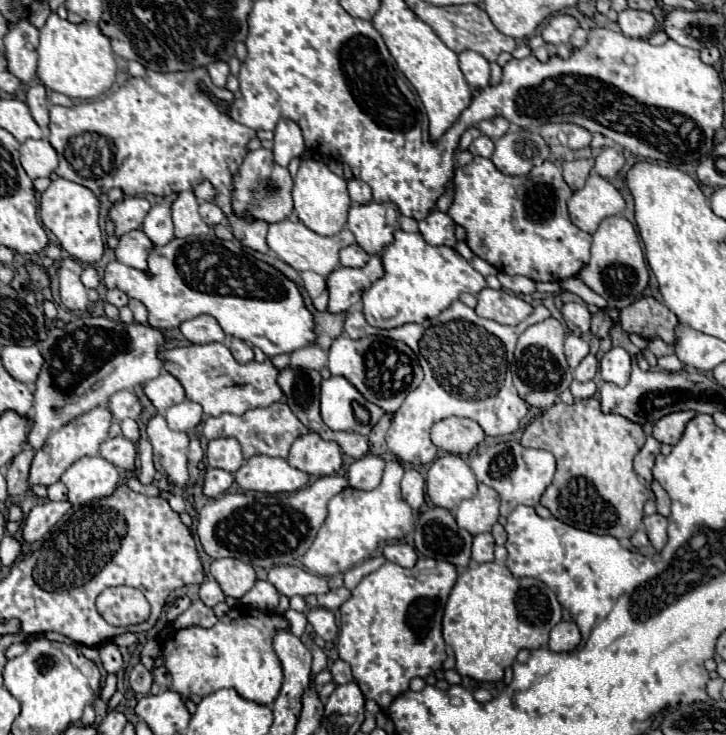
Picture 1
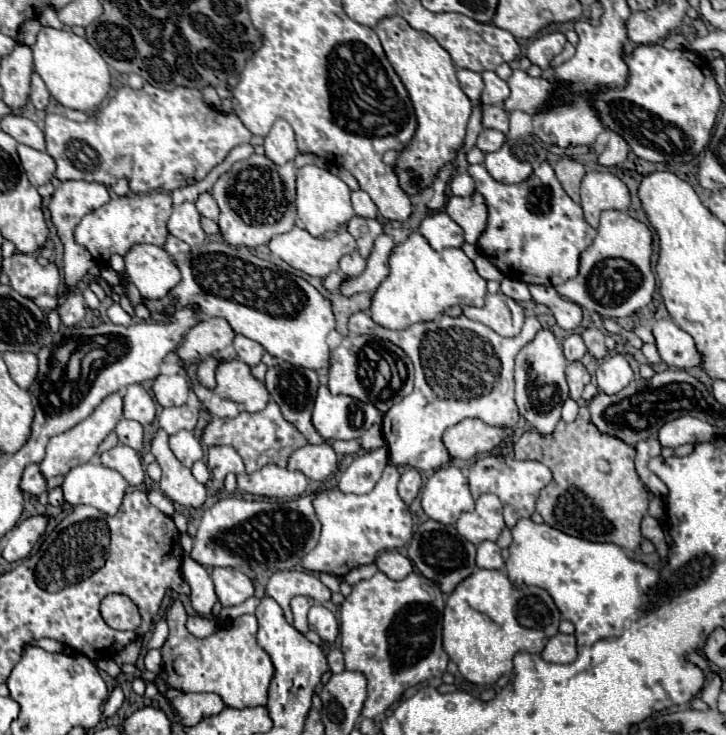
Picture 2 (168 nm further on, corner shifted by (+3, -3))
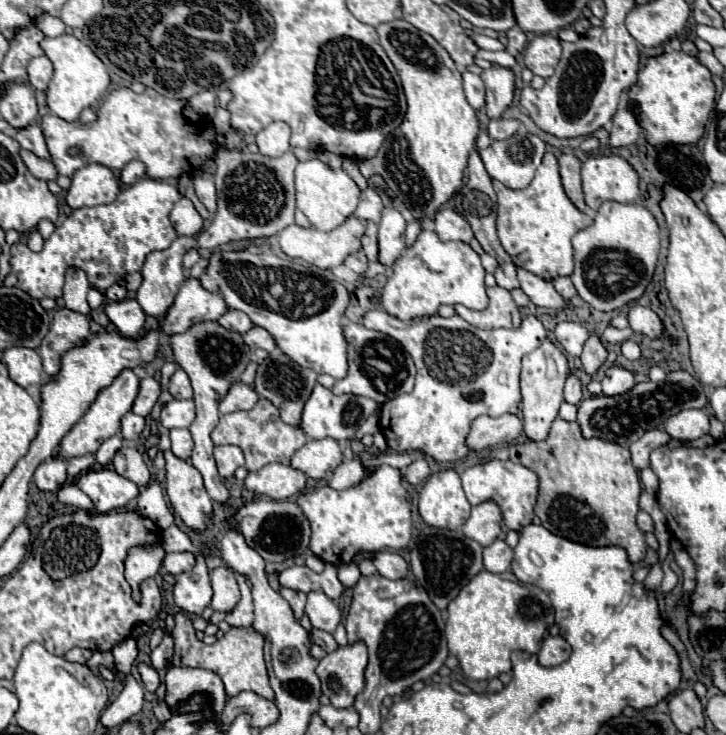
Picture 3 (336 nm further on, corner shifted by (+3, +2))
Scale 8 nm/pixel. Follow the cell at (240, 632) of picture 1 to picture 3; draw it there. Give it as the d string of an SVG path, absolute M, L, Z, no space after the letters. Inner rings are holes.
M176 612L174 620L176 620L176 626L172 630L172 638L174 638L174 660L172 662L174 664L216 672L222 678L222 682L226 686L226 694L230 698L238 696L244 690L256 692L258 696L262 696L266 700L274 698L274 692L272 692L272 688L268 684L268 672L266 672L264 654L262 654L264 636L258 634L252 626L248 626L248 628L236 628L236 626L232 626L214 644L204 644L202 640L196 638L196 630L194 630L192 620L190 620L188 614Z

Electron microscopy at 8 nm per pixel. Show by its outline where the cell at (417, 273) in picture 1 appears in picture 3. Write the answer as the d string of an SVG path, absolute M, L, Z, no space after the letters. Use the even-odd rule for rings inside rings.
M422 230L412 246L394 262L392 276L382 290L382 308L398 320L434 316L442 304L464 304L472 310L486 308L484 268L480 256L464 242L440 242L436 232Z

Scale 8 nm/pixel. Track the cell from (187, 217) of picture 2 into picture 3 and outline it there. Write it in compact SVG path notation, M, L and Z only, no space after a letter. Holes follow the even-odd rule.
M180 198L172 212L170 212L170 222L174 226L174 230L182 236L196 236L200 234L202 226L204 226L204 220L200 218L200 214L196 212L194 204L188 200L188 198Z

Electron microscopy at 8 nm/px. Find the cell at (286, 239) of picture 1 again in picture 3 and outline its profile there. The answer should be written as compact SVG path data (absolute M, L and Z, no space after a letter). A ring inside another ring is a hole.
M350 216L344 224L340 224L338 228L334 228L330 232L322 232L322 230L316 230L316 228L300 228L300 226L292 224L290 228L284 228L278 234L278 242L280 242L284 254L288 254L290 258L300 258L300 260L304 260L312 266L332 270L332 268L340 266L346 256L360 250L362 234L364 234L364 222Z

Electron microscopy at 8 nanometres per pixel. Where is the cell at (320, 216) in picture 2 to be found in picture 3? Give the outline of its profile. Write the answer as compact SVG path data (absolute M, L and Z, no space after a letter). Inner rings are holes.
M306 160L296 166L296 206L306 214L310 224L318 230L334 230L358 206L360 190L344 170L332 170L320 160Z

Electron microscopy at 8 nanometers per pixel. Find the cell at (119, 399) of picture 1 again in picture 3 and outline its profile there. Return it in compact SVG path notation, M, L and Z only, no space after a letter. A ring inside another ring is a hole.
M142 376L140 378L140 388L138 388L138 396L134 400L134 406L132 406L132 412L134 414L140 414L140 416L150 416L150 410L152 406L156 404L158 396L160 396L160 384L152 378L152 376Z

